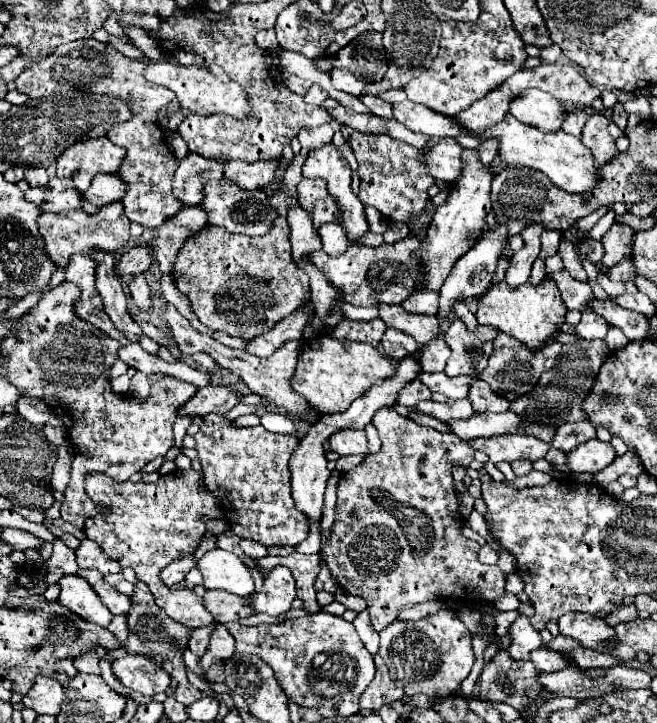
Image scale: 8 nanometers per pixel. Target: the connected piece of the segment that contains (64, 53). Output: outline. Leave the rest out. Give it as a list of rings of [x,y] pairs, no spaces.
[[[95,38],[75,40],[71,44],[63,44],[57,48],[57,54],[47,56],[43,62],[25,68],[15,84],[17,90],[27,94],[29,98],[43,98],[45,96],[45,80],[59,80],[67,90],[87,88],[103,96],[119,98],[129,104],[131,120],[111,126],[107,138],[119,146],[127,148],[123,164],[119,166],[119,176],[123,178],[127,190],[123,196],[123,206],[131,222],[141,224],[143,228],[159,226],[167,216],[173,216],[181,210],[181,202],[171,194],[171,180],[173,172],[177,170],[177,158],[169,152],[163,132],[157,126],[157,112],[175,100],[171,90],[151,84],[143,76],[145,62],[133,60],[117,52],[113,46],[97,42]]]

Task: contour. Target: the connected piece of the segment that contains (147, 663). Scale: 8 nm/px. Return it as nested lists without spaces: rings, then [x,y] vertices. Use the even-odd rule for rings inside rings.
[[[127,654],[125,658],[115,660],[111,668],[125,688],[141,692],[145,696],[167,692],[171,684],[171,676],[163,668],[155,666],[153,660],[143,658],[141,654]]]

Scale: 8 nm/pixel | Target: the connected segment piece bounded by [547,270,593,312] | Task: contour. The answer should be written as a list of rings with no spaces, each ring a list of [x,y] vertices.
[[[567,270],[555,272],[555,274],[547,274],[551,280],[555,280],[559,292],[561,292],[561,300],[567,306],[567,310],[587,310],[587,304],[593,300],[593,290],[587,282],[579,282],[575,278],[569,276]]]

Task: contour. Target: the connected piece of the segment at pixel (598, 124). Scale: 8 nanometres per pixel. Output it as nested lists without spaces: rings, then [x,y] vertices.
[[[595,112],[587,118],[585,126],[583,126],[583,134],[581,134],[581,142],[591,150],[593,160],[597,166],[609,162],[611,158],[615,158],[619,152],[615,148],[615,138],[609,134],[607,126],[609,126],[609,118],[601,112]]]

